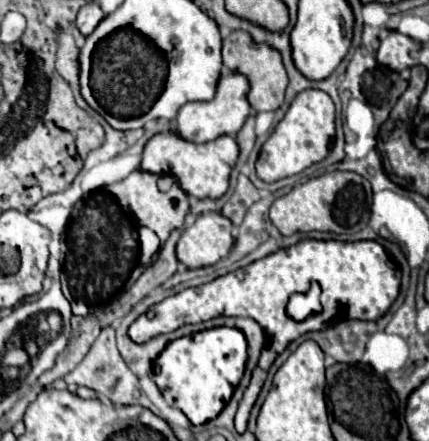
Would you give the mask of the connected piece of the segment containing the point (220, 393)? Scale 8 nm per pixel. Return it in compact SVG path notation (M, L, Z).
M234 327L204 329L168 343L152 363L154 383L170 405L182 409L192 425L204 425L218 417L242 379L246 365L246 339Z

